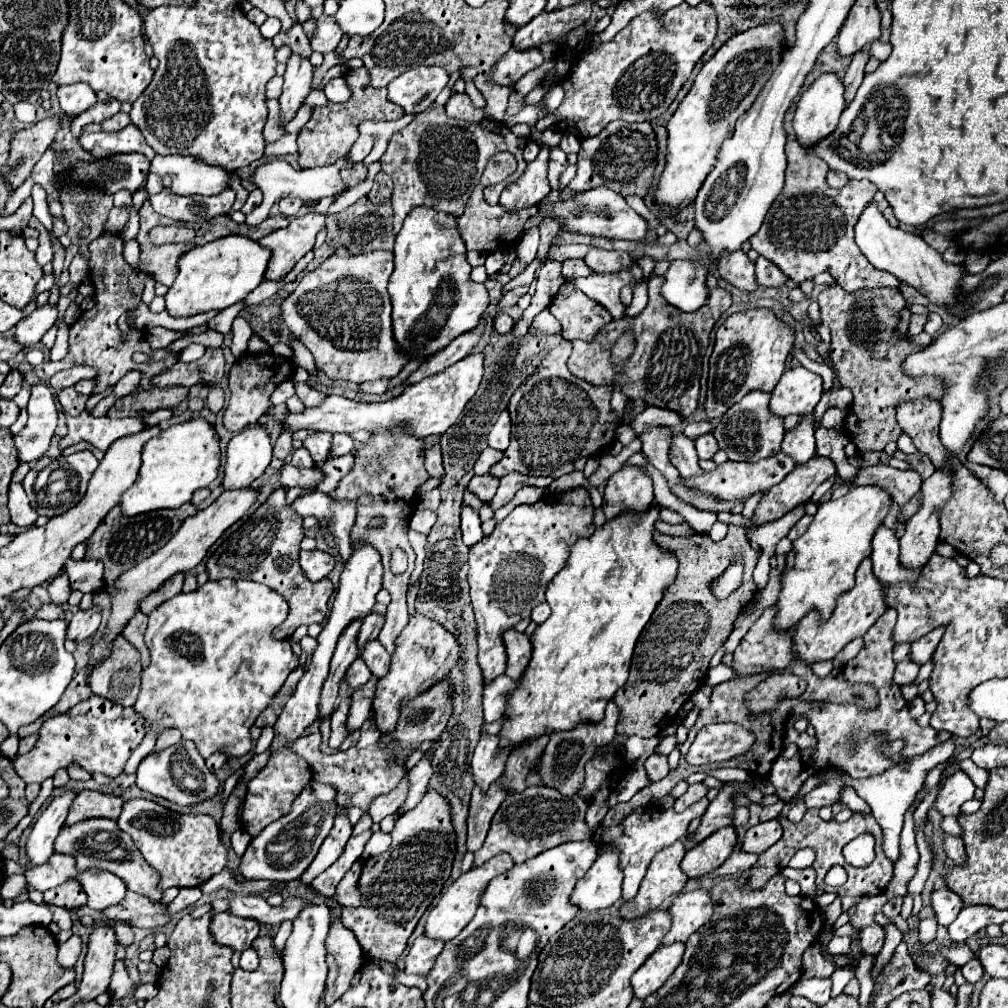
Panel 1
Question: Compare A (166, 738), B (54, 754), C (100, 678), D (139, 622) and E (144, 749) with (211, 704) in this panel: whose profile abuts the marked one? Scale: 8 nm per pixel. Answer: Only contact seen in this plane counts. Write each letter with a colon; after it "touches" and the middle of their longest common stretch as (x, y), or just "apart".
A: touches (173, 727)
B: touches (141, 717)
C: touches (139, 688)
D: touches (145, 644)
E: touches (152, 732)

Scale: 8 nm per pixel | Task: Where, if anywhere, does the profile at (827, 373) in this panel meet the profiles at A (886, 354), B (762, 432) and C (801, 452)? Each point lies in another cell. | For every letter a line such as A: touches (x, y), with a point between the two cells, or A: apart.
A: touches (832, 369)
B: apart
C: apart

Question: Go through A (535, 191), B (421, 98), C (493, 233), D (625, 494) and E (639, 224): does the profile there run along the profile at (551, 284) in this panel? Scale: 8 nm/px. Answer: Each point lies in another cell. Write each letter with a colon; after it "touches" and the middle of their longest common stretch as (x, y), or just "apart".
A: apart
B: apart
C: apart
D: apart
E: apart

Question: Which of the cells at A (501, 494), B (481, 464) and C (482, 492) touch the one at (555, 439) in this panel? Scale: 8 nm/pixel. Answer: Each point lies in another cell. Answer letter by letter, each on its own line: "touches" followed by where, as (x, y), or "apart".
A: touches (526, 474)
B: touches (495, 462)
C: touches (494, 475)

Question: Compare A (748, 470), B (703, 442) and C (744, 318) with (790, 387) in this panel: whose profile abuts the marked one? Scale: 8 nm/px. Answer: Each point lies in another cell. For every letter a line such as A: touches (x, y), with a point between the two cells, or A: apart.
A: apart
B: apart
C: touches (777, 382)

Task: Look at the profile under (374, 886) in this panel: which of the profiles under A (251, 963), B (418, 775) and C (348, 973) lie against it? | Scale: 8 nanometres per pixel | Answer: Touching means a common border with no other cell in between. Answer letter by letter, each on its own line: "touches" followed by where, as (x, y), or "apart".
A: apart
B: touches (415, 806)
C: touches (353, 935)

